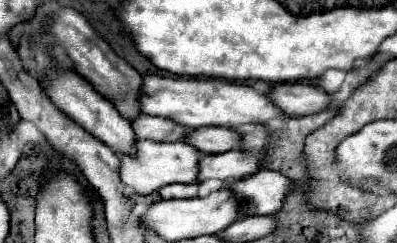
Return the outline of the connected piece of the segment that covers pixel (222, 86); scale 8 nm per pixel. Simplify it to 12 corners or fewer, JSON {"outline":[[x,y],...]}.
{"outline":[[144,77],[142,113],[190,129],[282,119],[250,85]]}

